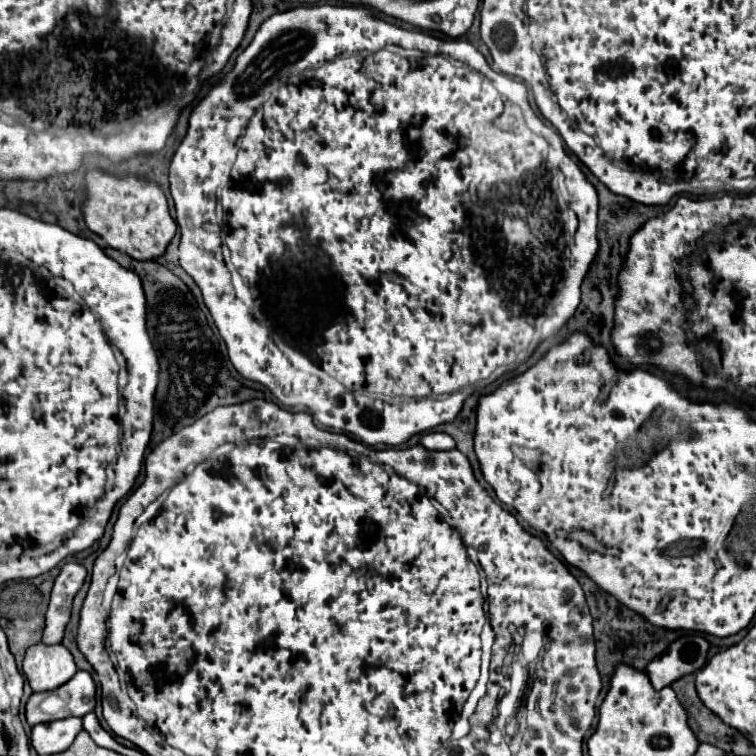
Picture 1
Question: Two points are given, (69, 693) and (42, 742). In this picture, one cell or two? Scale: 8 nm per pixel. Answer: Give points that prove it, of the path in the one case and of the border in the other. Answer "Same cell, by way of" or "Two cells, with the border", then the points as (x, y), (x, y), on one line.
Two cells, with the border (33, 727), (40, 724), (49, 724), (51, 723), (51, 721), (68, 720), (69, 717), (82, 718)

